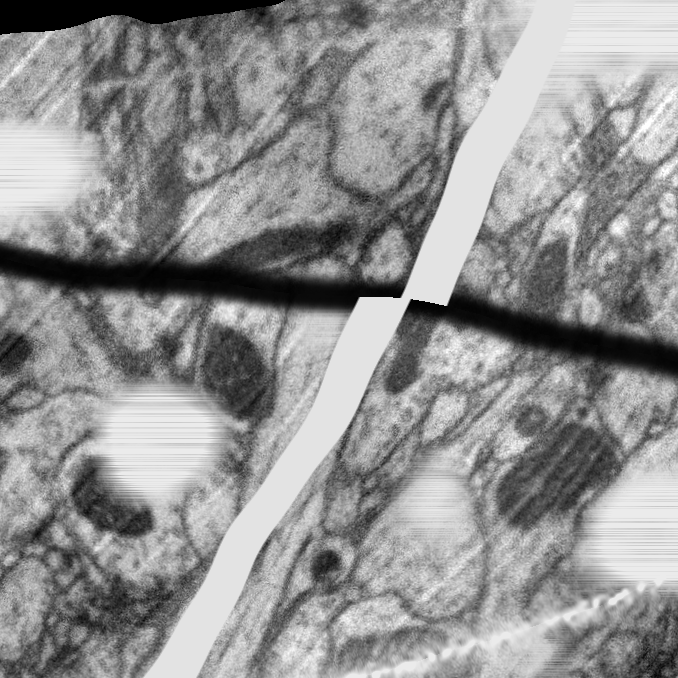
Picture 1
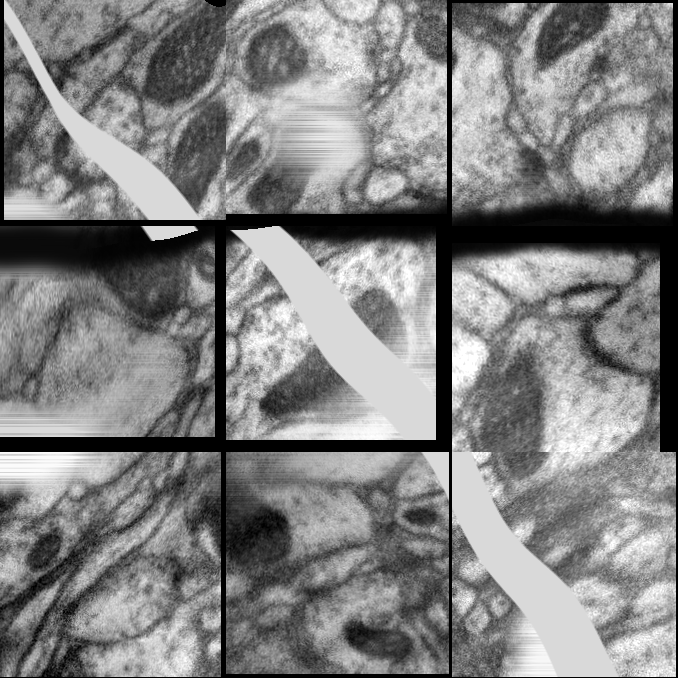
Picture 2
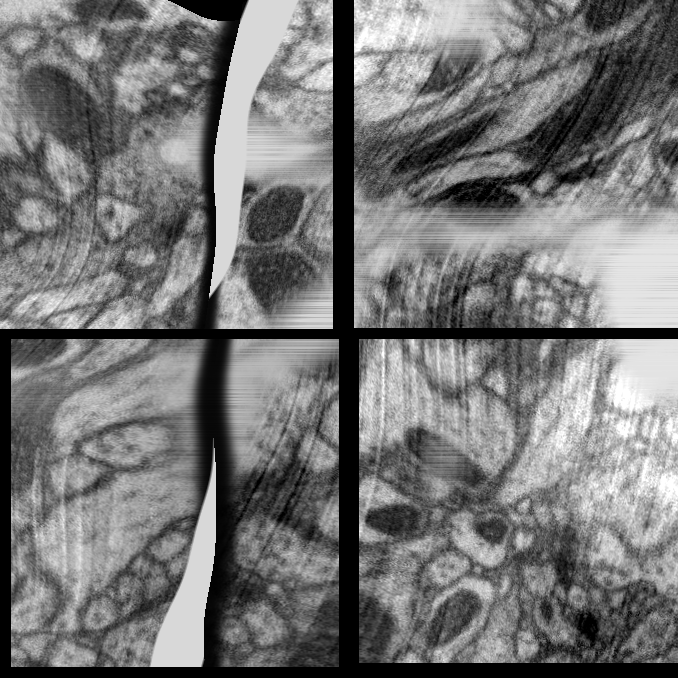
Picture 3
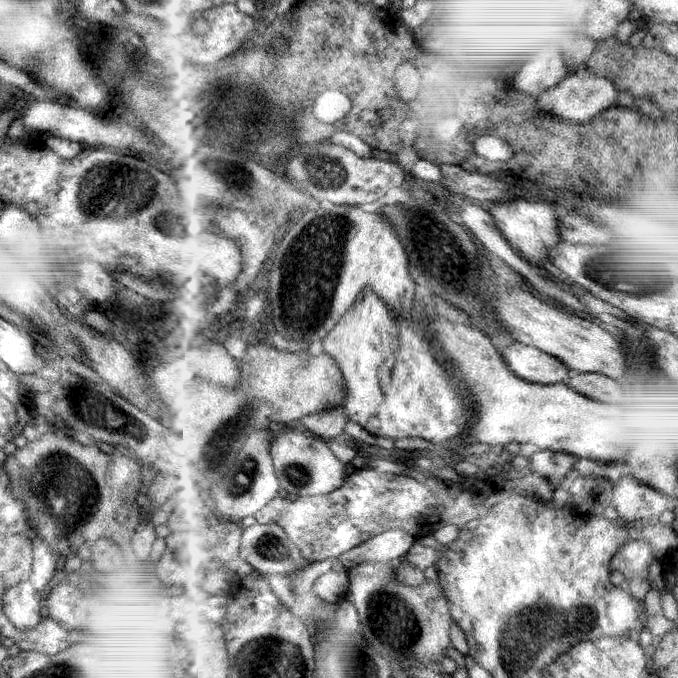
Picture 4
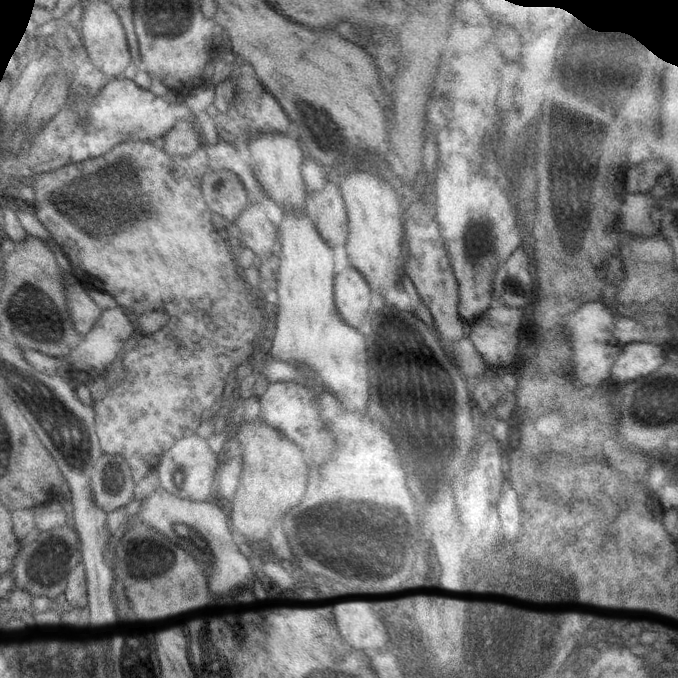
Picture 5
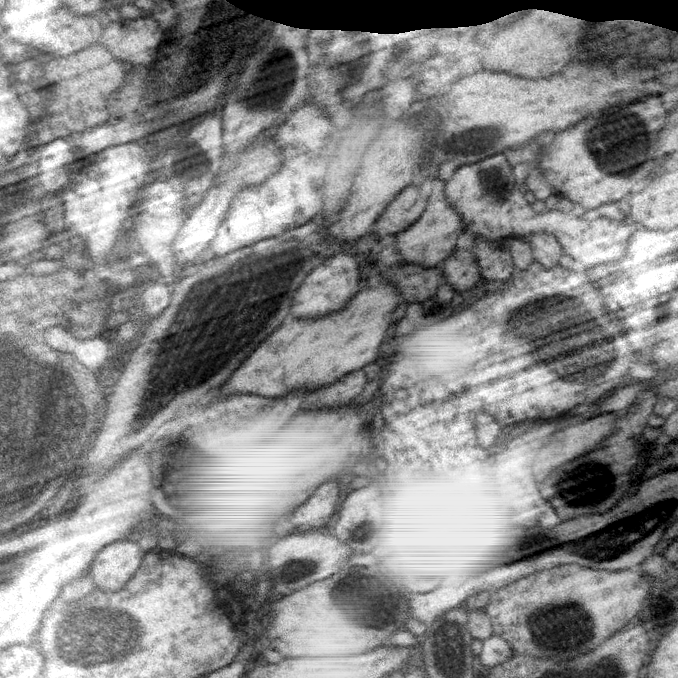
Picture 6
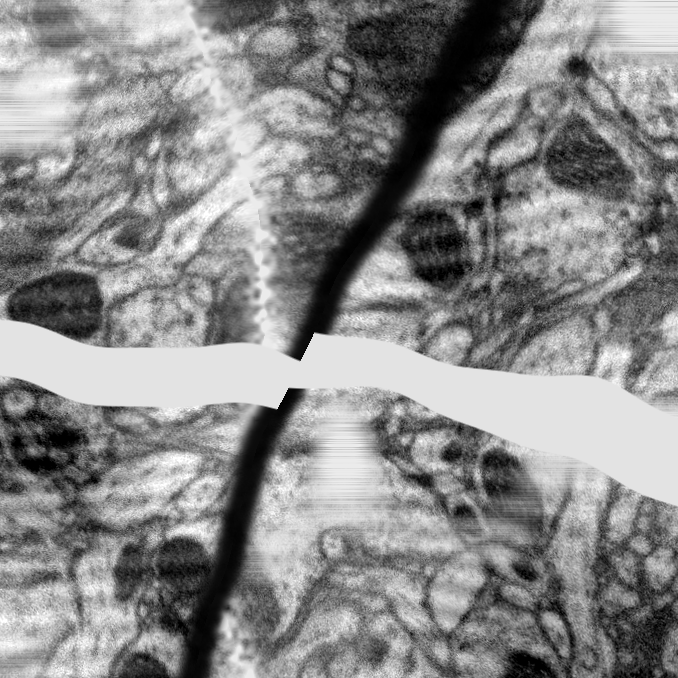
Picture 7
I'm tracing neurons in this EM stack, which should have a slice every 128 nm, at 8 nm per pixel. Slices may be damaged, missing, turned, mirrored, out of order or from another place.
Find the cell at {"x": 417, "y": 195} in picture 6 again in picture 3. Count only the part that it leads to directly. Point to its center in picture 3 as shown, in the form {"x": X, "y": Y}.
{"x": 73, "y": 475}

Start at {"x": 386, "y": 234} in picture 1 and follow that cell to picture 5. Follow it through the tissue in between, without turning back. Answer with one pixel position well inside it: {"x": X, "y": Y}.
{"x": 351, "y": 297}

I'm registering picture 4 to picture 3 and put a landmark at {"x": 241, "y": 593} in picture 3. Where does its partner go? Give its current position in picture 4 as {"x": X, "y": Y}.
{"x": 428, "y": 524}

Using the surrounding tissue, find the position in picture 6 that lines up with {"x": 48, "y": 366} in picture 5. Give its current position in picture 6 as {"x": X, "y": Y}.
{"x": 542, "y": 516}

